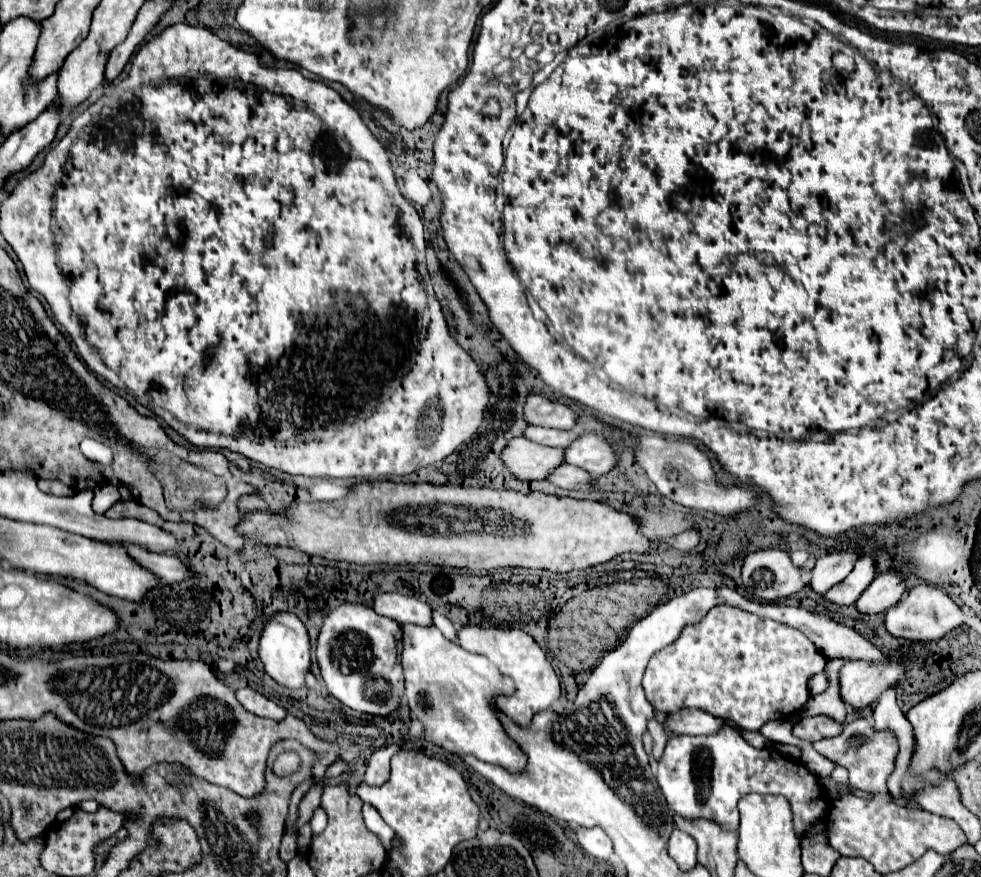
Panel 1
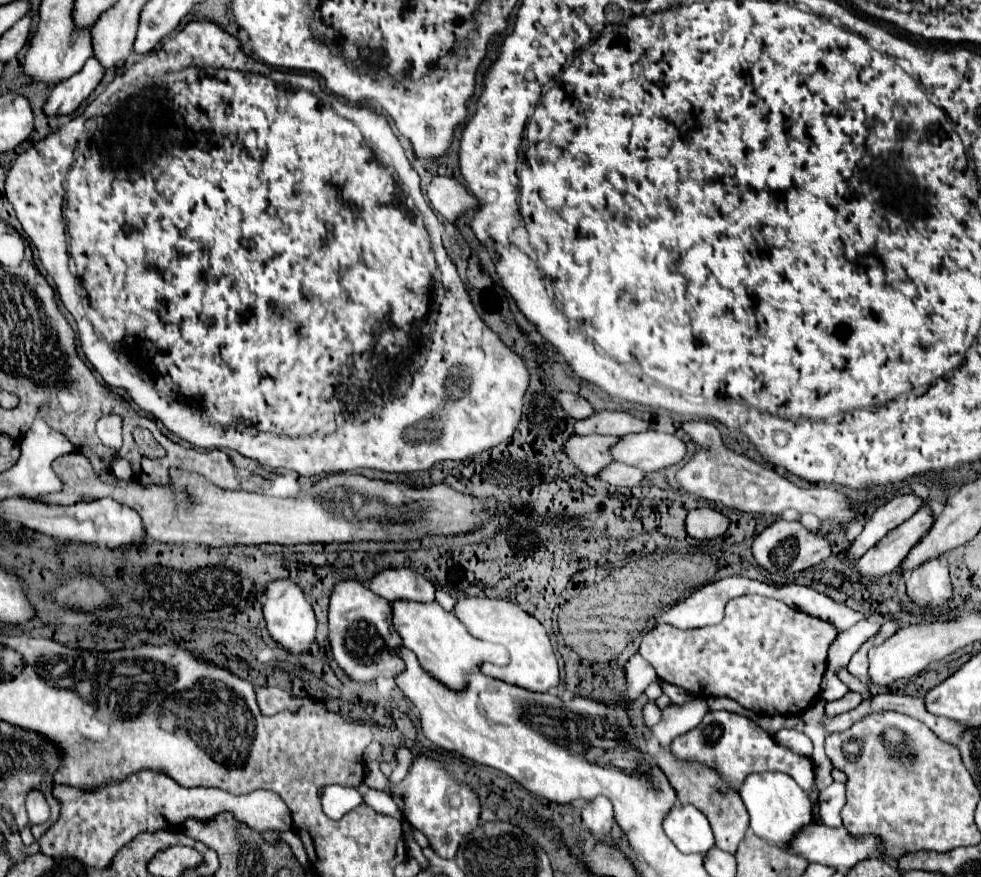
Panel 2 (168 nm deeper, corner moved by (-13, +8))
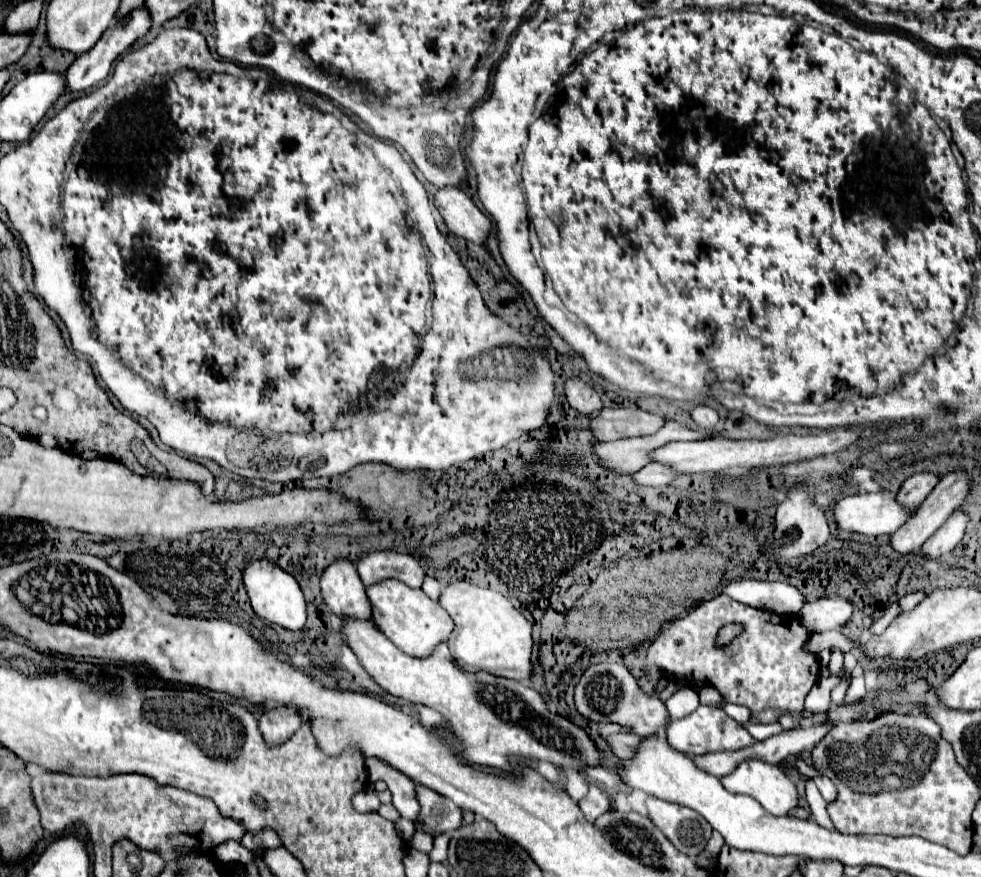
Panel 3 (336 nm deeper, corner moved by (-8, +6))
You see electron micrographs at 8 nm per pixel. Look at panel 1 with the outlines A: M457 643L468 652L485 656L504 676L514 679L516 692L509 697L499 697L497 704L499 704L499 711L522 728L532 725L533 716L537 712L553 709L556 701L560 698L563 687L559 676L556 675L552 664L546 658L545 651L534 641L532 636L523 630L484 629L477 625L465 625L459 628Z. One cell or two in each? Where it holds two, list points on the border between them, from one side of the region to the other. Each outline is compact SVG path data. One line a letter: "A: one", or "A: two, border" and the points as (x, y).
A: one

